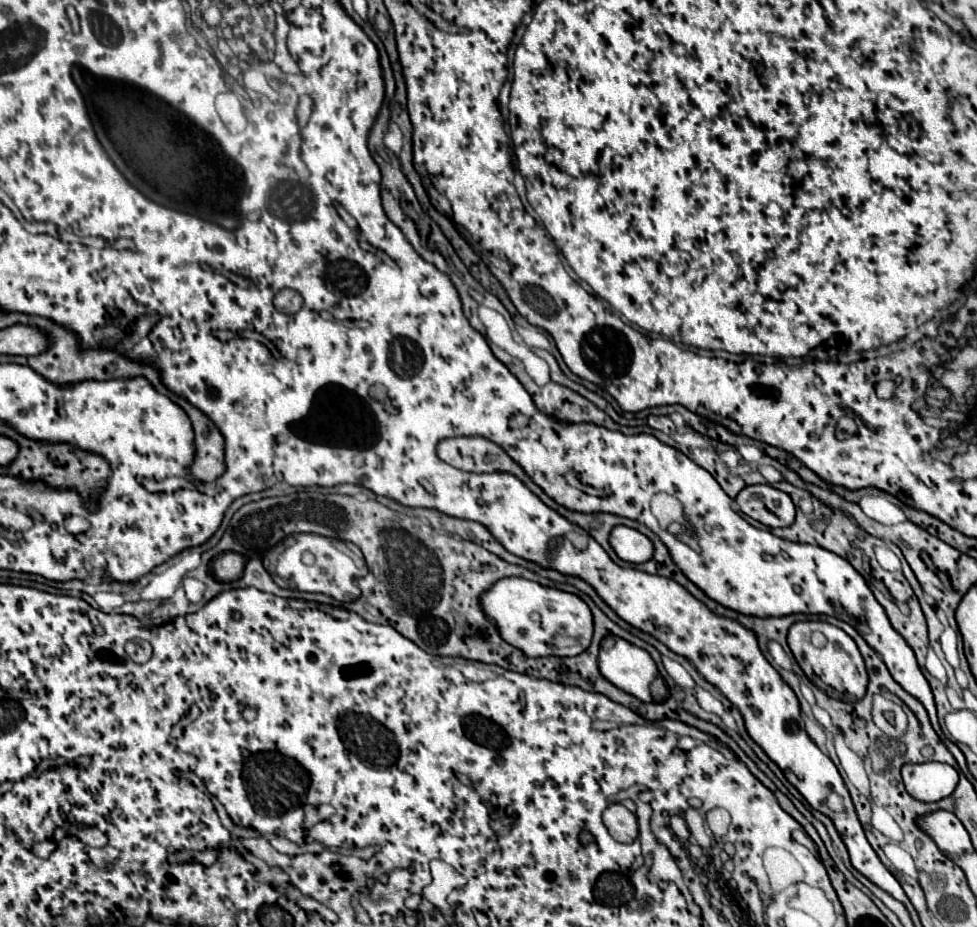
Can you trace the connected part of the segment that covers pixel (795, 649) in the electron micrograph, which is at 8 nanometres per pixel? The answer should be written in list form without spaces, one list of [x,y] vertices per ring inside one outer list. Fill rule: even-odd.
[[[801,621],[801,623],[795,623],[791,625],[789,629],[789,635],[787,635],[787,643],[789,643],[789,649],[795,657],[795,661],[799,663],[799,667],[803,669],[803,673],[807,677],[815,677],[815,679],[821,679],[825,685],[837,689],[837,691],[847,691],[849,695],[861,699],[865,695],[865,689],[867,689],[867,671],[865,671],[865,663],[863,663],[863,657],[861,653],[857,651],[857,645],[853,643],[853,639],[829,625],[829,623],[823,623],[823,621]],[[813,631],[821,631],[827,639],[825,647],[813,647],[811,645],[811,633]]]

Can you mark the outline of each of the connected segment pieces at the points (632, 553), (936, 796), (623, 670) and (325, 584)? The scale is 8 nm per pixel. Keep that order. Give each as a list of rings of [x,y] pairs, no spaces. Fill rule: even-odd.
[[[619,525],[611,531],[609,541],[611,541],[611,547],[617,553],[617,557],[627,563],[639,565],[653,557],[653,543],[635,529]]]
[[[921,763],[921,765],[903,765],[901,777],[905,789],[917,801],[933,803],[949,797],[957,787],[957,771],[945,763]]]
[[[605,637],[601,641],[599,671],[609,683],[647,703],[651,701],[649,685],[659,675],[647,651],[619,637]]]
[[[307,533],[288,539],[295,539],[295,543],[291,547],[287,547],[279,555],[279,561],[277,561],[277,573],[283,579],[293,581],[299,591],[323,593],[323,595],[329,595],[329,597],[337,599],[339,603],[349,603],[349,601],[359,599],[361,589],[359,589],[357,581],[367,575],[369,570],[358,547],[357,554],[353,554],[351,545],[345,541],[327,539],[327,537],[321,537],[321,535],[307,535]],[[305,551],[311,551],[315,555],[313,565],[305,565],[301,561],[301,555]]]

